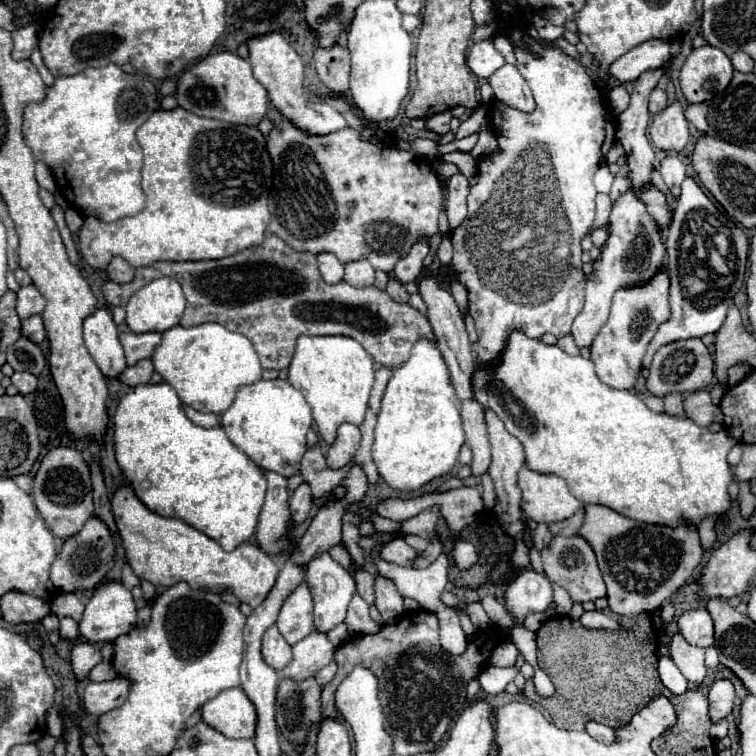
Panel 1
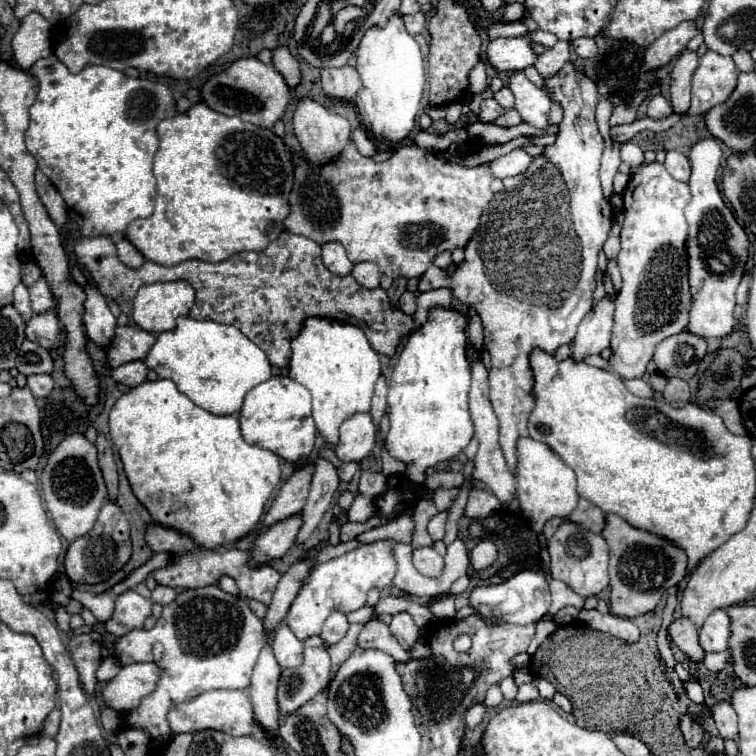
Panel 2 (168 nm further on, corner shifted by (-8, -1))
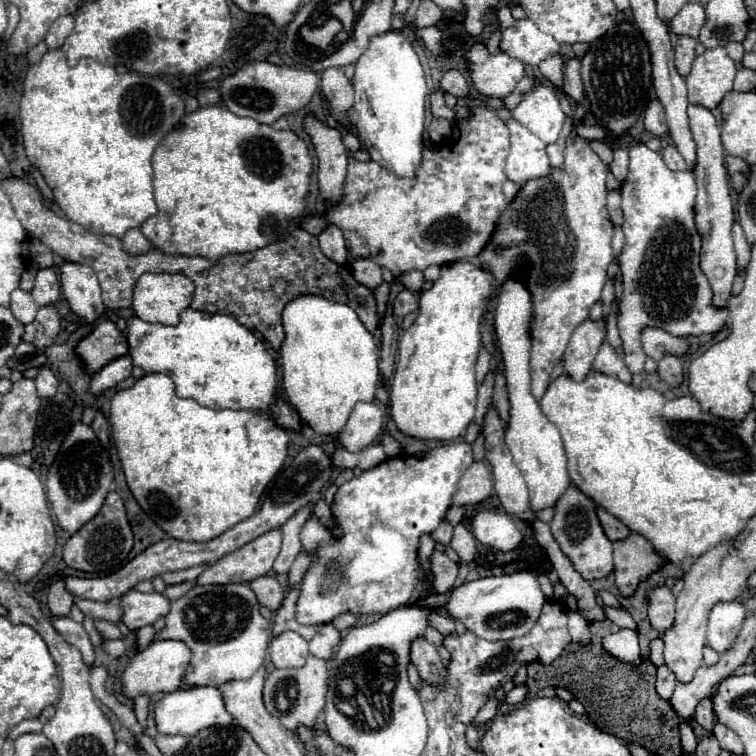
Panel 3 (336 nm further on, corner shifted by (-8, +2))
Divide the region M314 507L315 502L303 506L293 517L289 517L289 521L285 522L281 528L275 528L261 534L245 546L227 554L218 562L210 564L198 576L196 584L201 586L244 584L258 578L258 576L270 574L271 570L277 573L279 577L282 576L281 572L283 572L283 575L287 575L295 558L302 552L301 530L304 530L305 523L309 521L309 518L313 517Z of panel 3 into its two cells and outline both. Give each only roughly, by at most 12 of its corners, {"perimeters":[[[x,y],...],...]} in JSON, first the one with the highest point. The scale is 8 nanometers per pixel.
{"perimeters":[[[315,502],[281,526],[282,546],[272,568],[289,573],[302,552],[301,530],[313,517]],[[281,528],[210,564],[198,585],[244,584],[270,574]]]}

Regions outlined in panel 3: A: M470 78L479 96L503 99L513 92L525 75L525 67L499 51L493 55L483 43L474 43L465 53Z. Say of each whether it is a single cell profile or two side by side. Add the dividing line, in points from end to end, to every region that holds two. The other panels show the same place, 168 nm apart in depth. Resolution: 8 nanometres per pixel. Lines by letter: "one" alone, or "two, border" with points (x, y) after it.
A: one

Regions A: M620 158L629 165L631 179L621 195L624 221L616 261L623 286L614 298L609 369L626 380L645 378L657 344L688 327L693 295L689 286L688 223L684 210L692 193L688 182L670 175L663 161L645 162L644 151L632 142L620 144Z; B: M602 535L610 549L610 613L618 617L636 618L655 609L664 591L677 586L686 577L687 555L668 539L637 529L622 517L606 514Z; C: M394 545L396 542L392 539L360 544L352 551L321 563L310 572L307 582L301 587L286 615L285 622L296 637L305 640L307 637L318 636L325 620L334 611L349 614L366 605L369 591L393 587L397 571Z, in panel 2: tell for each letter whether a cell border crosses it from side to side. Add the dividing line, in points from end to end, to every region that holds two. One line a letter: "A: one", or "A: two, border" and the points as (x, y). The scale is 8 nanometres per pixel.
A: one
B: one
C: one

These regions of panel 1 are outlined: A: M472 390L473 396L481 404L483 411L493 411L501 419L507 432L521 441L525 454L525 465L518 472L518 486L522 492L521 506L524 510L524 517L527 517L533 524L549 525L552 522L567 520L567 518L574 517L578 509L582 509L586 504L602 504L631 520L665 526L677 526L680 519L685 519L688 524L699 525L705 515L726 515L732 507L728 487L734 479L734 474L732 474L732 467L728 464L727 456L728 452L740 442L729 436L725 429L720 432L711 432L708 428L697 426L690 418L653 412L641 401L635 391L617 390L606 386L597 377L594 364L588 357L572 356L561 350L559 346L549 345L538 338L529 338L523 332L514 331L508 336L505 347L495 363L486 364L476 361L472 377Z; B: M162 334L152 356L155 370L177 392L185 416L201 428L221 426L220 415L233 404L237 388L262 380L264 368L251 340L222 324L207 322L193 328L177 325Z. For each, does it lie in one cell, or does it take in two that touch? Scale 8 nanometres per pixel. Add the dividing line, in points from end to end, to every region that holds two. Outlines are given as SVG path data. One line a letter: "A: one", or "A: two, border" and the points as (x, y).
A: two, border (525, 464), (533, 471), (558, 475), (568, 489), (584, 504)
B: two, border (182, 405), (188, 405), (201, 412), (212, 412), (219, 415)

